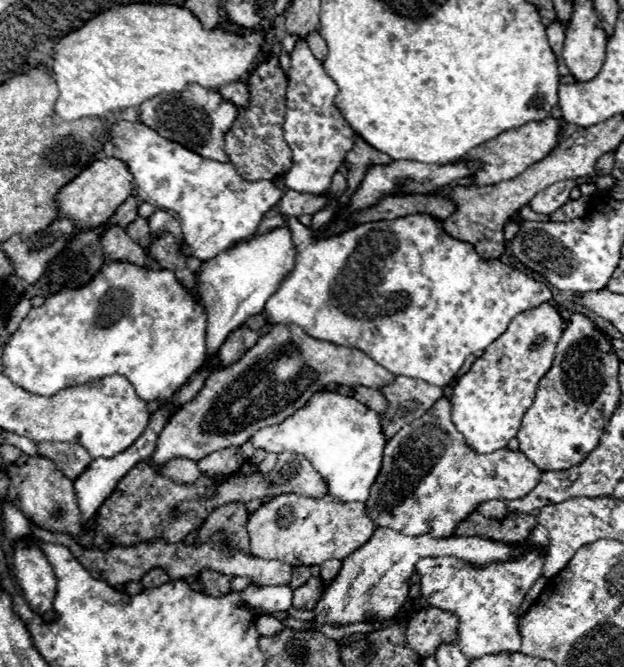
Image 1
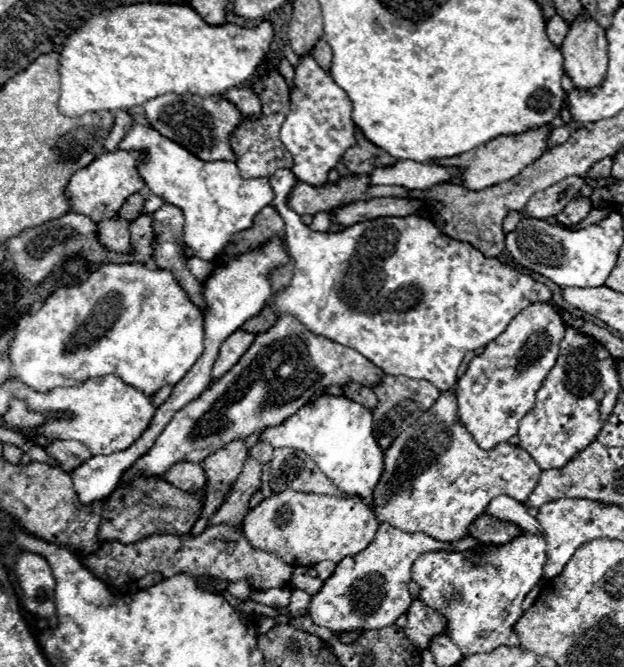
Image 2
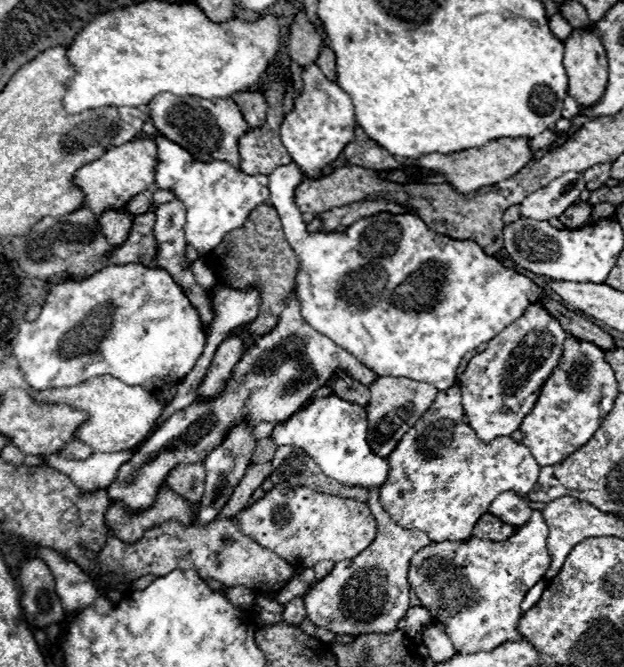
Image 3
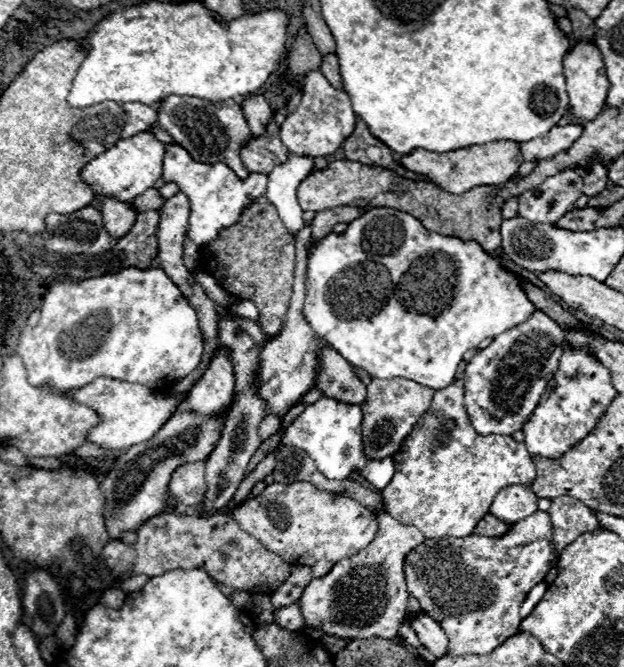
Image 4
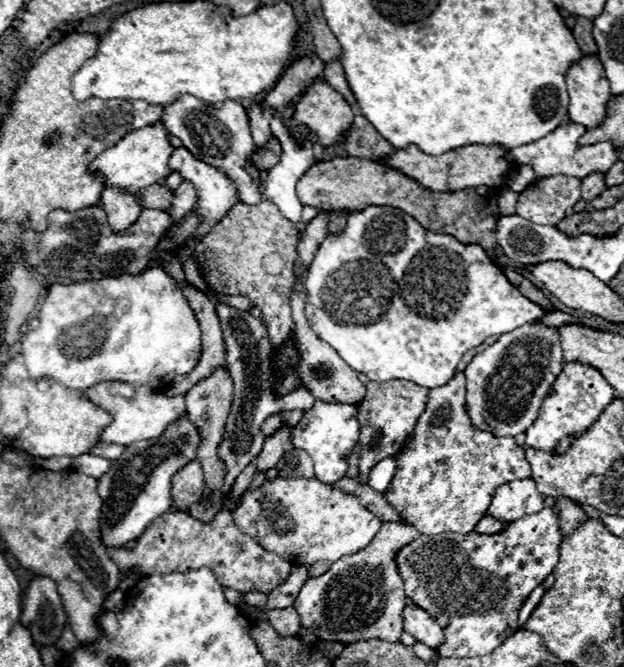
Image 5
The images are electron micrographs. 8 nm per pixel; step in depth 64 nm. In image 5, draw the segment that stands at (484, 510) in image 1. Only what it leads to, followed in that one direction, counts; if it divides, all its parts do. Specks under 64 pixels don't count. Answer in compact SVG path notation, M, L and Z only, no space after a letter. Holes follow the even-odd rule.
M530 478L514 480L498 486L498 490L492 496L492 504L488 508L488 514L492 518L502 518L502 522L514 522L524 516L536 514L544 508L544 498L538 494L536 482Z

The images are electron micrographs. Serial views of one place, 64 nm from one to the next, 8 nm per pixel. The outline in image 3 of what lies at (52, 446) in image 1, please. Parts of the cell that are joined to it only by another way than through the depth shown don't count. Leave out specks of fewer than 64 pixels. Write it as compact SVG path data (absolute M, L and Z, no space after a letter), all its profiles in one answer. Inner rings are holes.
M70 442L68 446L64 446L58 454L60 456L64 456L64 458L68 458L68 460L84 460L84 458L88 458L88 456L92 456L92 452L94 450L90 450L90 446L86 446L84 442Z

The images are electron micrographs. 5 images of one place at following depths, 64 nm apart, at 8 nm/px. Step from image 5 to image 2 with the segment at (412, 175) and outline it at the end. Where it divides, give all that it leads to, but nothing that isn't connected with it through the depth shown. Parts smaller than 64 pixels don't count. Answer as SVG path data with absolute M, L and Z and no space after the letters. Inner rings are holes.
M544 126L540 130L528 130L528 132L518 134L518 136L498 136L494 140L486 142L484 146L468 150L466 154L458 154L458 158L440 158L434 164L444 166L444 168L462 170L458 176L462 180L462 186L466 190L482 190L482 188L488 188L488 186L494 186L498 182L506 182L506 180L514 178L516 174L520 174L520 170L524 166L538 160L544 154L548 134L550 134L550 126Z

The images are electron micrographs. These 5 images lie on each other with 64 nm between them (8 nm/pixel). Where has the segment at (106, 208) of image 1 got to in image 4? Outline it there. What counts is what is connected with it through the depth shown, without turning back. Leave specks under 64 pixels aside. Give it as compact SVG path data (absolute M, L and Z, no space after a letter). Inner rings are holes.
M152 132L134 134L134 138L118 140L116 146L112 146L110 150L94 158L90 164L86 164L82 168L82 178L94 188L96 196L110 194L118 200L130 202L160 180L164 168L164 150L166 144L160 142Z

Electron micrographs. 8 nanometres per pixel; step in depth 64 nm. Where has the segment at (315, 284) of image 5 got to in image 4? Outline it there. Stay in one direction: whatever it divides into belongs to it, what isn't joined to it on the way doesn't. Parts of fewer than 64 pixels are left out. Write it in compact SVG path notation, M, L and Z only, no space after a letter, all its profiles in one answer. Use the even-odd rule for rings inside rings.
M370 208L366 214L356 218L356 222L350 222L346 232L340 234L330 233L320 242L316 242L308 252L308 270L306 270L306 300L304 300L304 318L310 324L310 328L316 330L318 336L322 336L332 348L336 348L342 358L368 358L368 366L384 366L384 376L390 378L406 378L414 380L422 386L440 390L454 382L456 368L462 360L462 354L470 348L478 348L478 344L484 338L494 338L522 322L526 322L532 312L534 304L526 298L526 294L520 288L518 278L504 270L492 256L488 256L476 242L462 242L458 238L446 238L442 234L434 234L432 230L426 230L414 216L406 212L398 212L394 208ZM454 262L456 262L456 276L454 276ZM450 296L450 302L448 302ZM328 298L336 298L336 306Z

